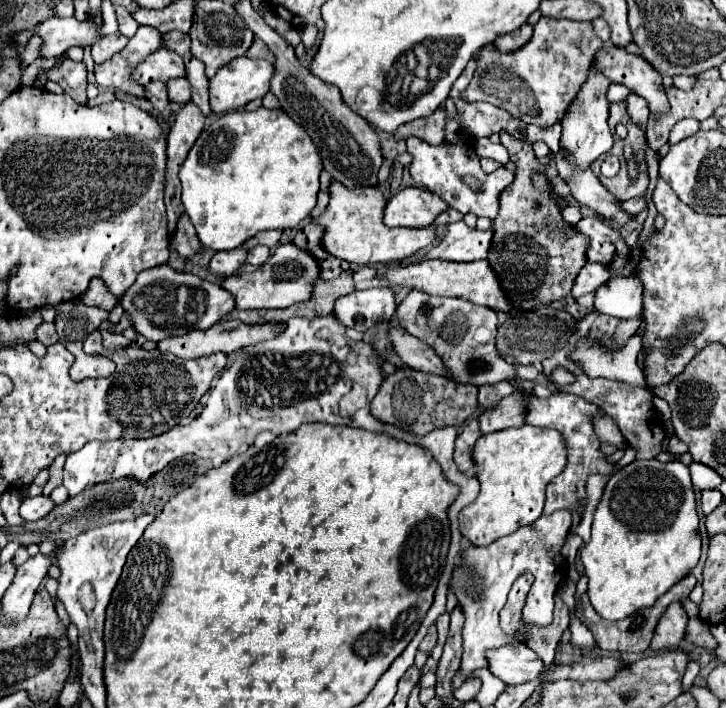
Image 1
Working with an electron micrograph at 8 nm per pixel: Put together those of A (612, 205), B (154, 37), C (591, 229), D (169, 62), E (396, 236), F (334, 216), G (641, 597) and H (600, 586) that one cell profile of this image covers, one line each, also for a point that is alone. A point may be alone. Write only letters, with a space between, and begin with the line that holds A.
A
B
C
D
E F
G H

